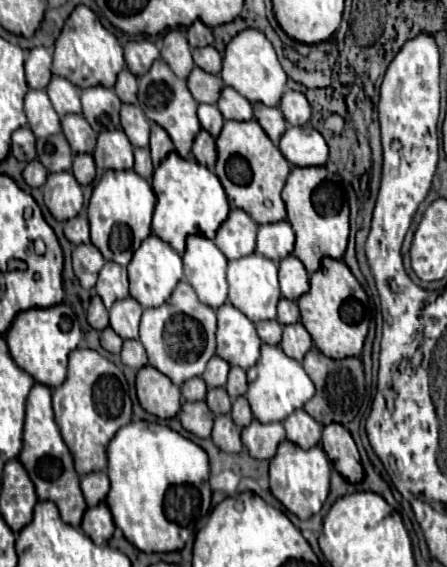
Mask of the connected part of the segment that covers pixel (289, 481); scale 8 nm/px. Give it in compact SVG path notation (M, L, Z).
M290 441L280 443L274 459L270 461L270 491L272 495L296 517L308 519L322 509L330 490L330 461L322 447L300 449Z

